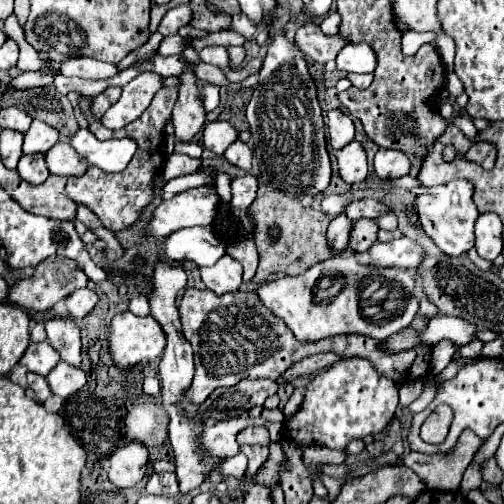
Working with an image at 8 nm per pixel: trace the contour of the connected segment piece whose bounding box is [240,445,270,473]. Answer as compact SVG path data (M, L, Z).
M246 445L246 449L240 449L246 457L248 457L248 469L252 469L254 473L268 461L270 457L270 449L268 447L260 447L260 445Z

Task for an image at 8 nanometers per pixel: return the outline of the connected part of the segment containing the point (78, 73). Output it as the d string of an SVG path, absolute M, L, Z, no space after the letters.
M68 59L62 63L60 73L66 77L82 77L82 79L106 79L118 73L116 65L100 63L96 59Z

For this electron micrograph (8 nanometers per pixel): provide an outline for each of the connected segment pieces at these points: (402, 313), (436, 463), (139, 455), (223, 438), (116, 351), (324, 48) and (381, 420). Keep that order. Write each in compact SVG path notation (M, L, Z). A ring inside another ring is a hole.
M354 255L332 257L316 263L304 275L282 277L254 287L258 299L280 317L300 343L320 341L334 335L366 335L376 341L408 327L418 313L420 299L414 291L414 277L408 269L372 269L360 265ZM374 279L374 295L360 295Z
M466 429L460 435L460 449L452 453L452 457L432 457L422 453L408 453L392 461L392 465L406 465L410 467L428 489L440 491L458 491L462 475L466 467L472 463L474 453L480 447L480 439Z
M128 443L112 453L108 479L120 489L134 487L138 481L142 481L146 469L148 469L148 449L142 443Z
M238 417L238 419L226 419L226 421L218 421L212 427L206 427L204 431L204 441L208 441L208 449L212 449L212 453L216 453L218 457L232 457L238 453L238 443L236 443L236 435L240 431L244 431L250 425L262 425L268 427L272 441L278 443L282 437L282 425L274 423L274 421L266 421L262 417Z
M130 311L118 313L110 327L110 353L118 367L154 361L166 347L166 335L160 323L148 315L138 317Z
M308 21L296 31L296 47L316 63L328 63L334 59L348 41L340 35L324 35L322 29L318 27L318 21Z
M350 357L340 361L340 365L332 365L332 369L324 369L318 377L314 377L306 385L306 397L302 407L286 421L284 425L284 435L294 439L300 445L324 445L330 449L344 451L344 447L352 439L362 439L366 435L376 435L380 433L394 417L394 411L398 407L398 387L394 381L388 381L382 377L374 365L362 357Z

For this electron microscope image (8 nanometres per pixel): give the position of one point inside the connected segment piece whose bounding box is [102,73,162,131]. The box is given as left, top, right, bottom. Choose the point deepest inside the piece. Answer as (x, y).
(136, 96)

